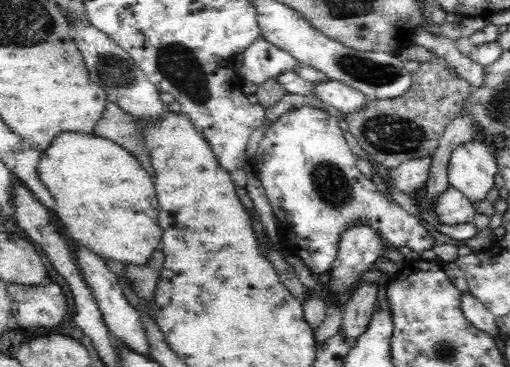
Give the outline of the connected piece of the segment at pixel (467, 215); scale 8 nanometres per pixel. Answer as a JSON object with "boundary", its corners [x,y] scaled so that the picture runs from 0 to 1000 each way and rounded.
{"boundary":[[[896,512],[873,518],[851,550],[855,586],[875,613],[922,610],[933,589],[927,556]]]}

